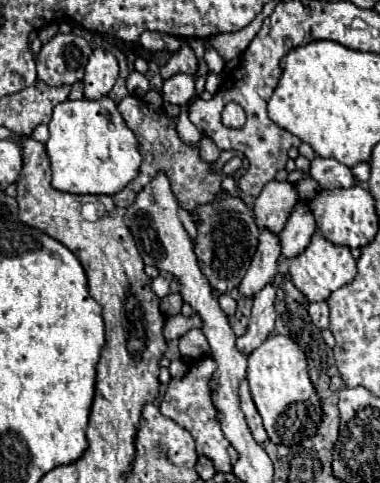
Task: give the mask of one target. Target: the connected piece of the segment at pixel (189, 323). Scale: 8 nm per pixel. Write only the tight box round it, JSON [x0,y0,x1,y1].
[163,312,202,341]

